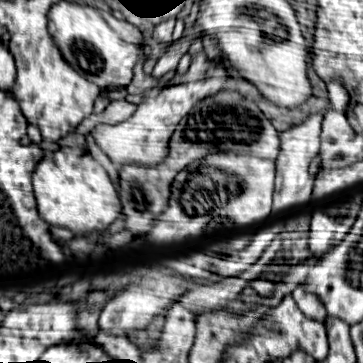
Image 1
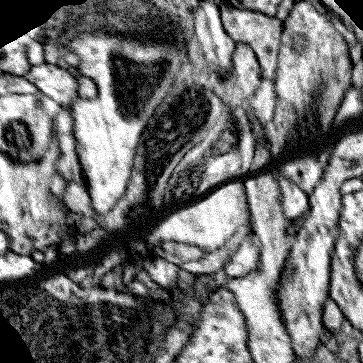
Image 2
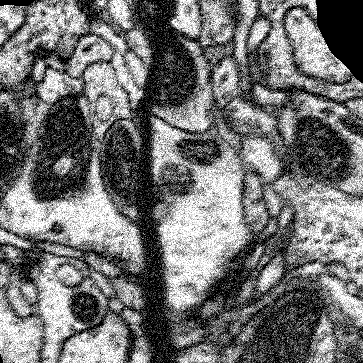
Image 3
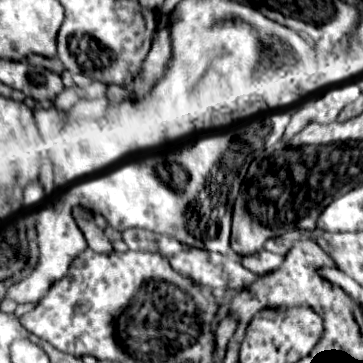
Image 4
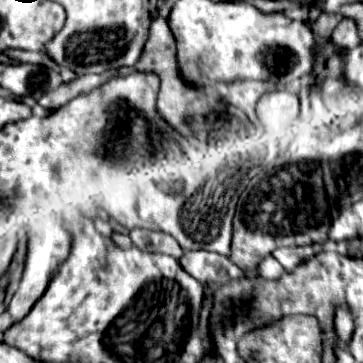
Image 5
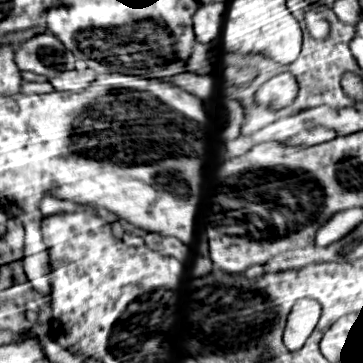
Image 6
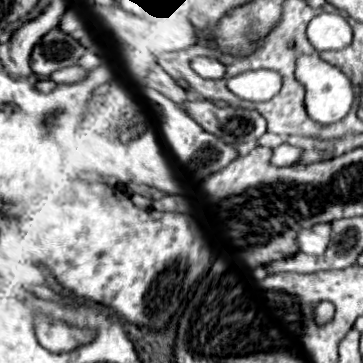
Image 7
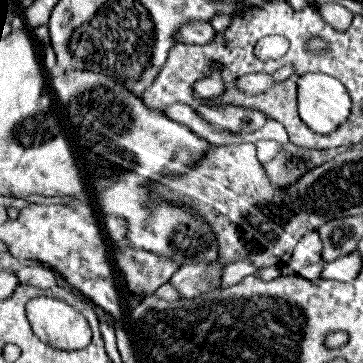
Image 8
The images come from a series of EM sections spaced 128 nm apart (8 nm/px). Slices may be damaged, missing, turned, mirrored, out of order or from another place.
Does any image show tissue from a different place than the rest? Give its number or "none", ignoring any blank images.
none

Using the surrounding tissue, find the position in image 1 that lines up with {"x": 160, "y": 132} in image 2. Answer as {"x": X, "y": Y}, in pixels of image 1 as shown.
{"x": 202, "y": 122}

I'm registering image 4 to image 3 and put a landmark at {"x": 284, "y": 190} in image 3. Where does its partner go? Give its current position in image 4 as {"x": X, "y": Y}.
{"x": 150, "y": 268}

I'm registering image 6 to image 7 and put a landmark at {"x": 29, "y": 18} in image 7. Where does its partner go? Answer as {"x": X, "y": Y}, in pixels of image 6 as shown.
{"x": 25, "y": 16}

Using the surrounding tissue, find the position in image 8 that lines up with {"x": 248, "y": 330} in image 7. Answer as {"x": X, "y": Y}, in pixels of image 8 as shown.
{"x": 208, "y": 351}

